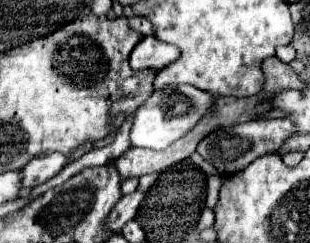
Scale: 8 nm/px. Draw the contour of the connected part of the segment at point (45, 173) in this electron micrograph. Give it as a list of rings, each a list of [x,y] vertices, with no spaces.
[[[59,151],[35,157],[23,167],[23,187],[37,187],[49,181],[51,177],[59,175],[59,171],[69,163],[69,159],[71,155],[65,155]]]

